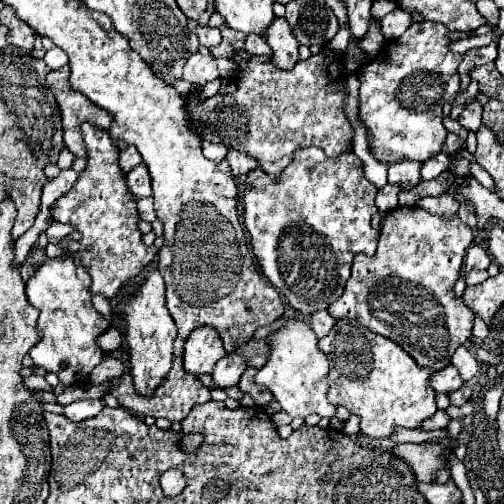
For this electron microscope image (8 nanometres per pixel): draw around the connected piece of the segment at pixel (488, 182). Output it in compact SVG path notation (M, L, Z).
M476 162L470 163L470 175L484 187L495 193L495 184L491 176Z

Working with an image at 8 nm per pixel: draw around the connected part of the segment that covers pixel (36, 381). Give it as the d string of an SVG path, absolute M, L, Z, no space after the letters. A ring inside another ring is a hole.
M30 375L30 377L26 377L24 379L24 385L26 387L30 387L30 389L42 389L42 391L53 391L52 386L46 383L46 379L44 377L40 377L40 375Z

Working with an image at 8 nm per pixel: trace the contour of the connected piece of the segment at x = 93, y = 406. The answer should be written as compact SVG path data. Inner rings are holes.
M82 399L66 405L64 417L70 421L84 421L88 417L96 417L104 409L104 399Z

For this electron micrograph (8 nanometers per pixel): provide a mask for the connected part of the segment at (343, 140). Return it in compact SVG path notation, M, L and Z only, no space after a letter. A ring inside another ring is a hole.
M328 45L320 47L316 55L310 55L306 61L296 63L290 71L282 71L274 67L274 63L268 57L252 55L246 63L246 69L238 71L238 87L236 91L228 95L214 95L208 99L200 99L202 91L194 91L186 97L186 113L188 123L192 131L198 133L202 141L214 141L214 143L226 143L228 149L238 149L258 161L258 165L272 177L278 179L284 167L292 161L294 151L298 147L306 145L318 145L324 149L328 157L338 157L340 153L352 151L352 139L354 129L346 117L344 103L346 103L346 75L342 73L342 55L330 49Z

